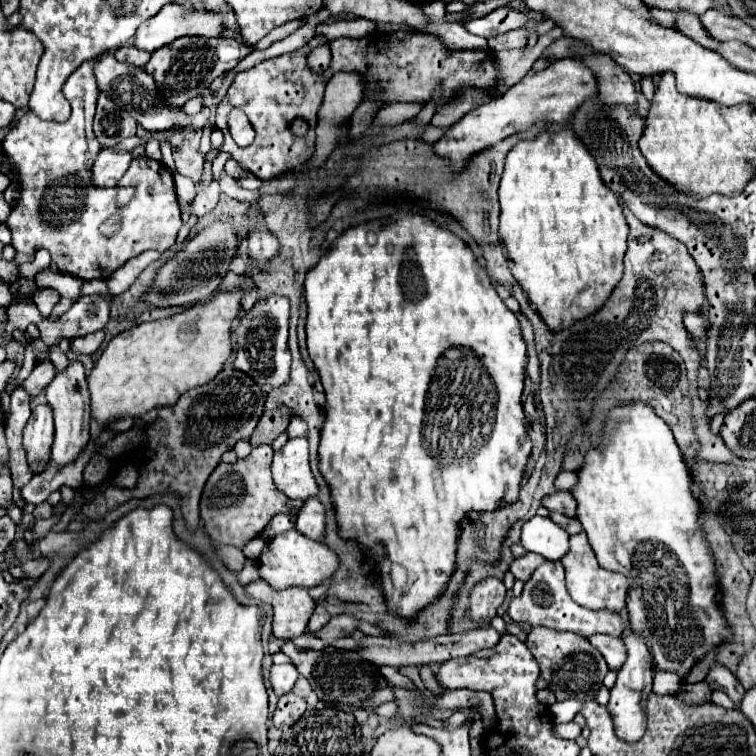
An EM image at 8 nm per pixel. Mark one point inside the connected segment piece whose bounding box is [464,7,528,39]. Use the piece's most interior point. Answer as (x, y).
(504, 19)

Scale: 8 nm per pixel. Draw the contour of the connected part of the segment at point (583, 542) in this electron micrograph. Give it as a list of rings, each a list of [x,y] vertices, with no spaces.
[[[584,531],[570,537],[570,551],[560,561],[566,571],[566,589],[578,605],[588,607],[588,609],[606,609],[606,611],[614,611],[614,613],[620,613],[626,607],[628,579],[622,573],[604,571],[600,565],[596,565],[596,555],[594,555],[592,547],[588,545]]]

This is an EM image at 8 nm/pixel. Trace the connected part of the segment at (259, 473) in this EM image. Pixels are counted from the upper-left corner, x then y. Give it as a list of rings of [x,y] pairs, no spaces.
[[[270,445],[254,447],[246,459],[238,459],[236,463],[220,463],[208,477],[200,501],[200,517],[214,543],[244,547],[270,523],[274,515],[288,513],[296,519],[298,509],[288,507],[290,499],[272,481],[272,455],[274,449]]]

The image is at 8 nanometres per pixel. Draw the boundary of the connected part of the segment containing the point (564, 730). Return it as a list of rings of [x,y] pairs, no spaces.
[[[572,721],[568,725],[554,725],[554,735],[560,739],[572,739],[576,741],[580,737],[580,727]]]

